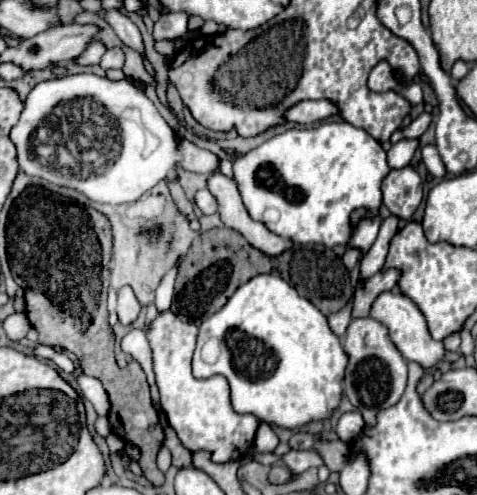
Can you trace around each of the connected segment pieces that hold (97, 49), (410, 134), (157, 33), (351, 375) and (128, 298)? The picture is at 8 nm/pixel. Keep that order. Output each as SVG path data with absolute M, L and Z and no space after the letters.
M94 38L94 40L86 46L86 50L76 58L76 64L80 64L80 66L92 66L92 64L98 64L104 52L106 52L104 42L100 42L100 40Z
M424 112L424 114L420 114L416 120L412 120L408 128L404 128L404 130L396 130L396 132L392 134L390 142L396 144L396 142L402 140L402 138L418 138L418 136L424 134L424 130L430 126L430 122L432 122L432 114Z
M184 12L162 14L160 20L154 24L154 38L174 40L178 36L186 36L186 24L188 24L188 16Z
M370 316L352 318L346 332L346 340L344 340L344 352L348 354L344 394L352 402L352 406L356 406L358 412L364 416L366 424L374 424L376 414L380 410L394 406L404 394L406 378L408 378L406 360L402 358L398 348L392 344L388 328Z
M122 286L120 292L118 292L118 304L116 304L116 310L118 310L118 318L122 324L130 324L138 318L138 312L140 312L140 302L136 300L134 292L130 286Z

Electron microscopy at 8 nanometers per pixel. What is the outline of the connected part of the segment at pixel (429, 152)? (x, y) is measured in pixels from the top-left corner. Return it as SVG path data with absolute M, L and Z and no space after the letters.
M424 146L424 148L422 148L422 160L424 160L428 172L430 172L434 178L444 178L444 176L446 176L446 168L444 168L444 164L442 164L442 158L440 158L436 146Z

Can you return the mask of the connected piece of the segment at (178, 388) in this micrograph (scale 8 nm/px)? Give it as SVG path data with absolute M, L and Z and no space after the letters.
M172 310L158 312L156 318L144 328L152 348L152 364L156 384L160 390L160 406L168 416L170 426L176 430L182 444L190 450L212 452L214 462L242 460L254 440L260 420L252 414L238 414L230 402L230 388L224 376L210 380L196 380L192 376L192 354L196 348L198 328L190 322L182 322Z

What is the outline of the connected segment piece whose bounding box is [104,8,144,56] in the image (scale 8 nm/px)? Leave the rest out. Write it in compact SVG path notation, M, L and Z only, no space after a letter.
M110 8L110 10L106 10L104 18L106 18L106 22L112 26L112 30L116 32L116 36L118 36L126 46L130 46L132 50L136 50L138 54L144 56L142 34L138 32L136 24L134 24L128 16L124 16L122 12L118 12L116 8Z

